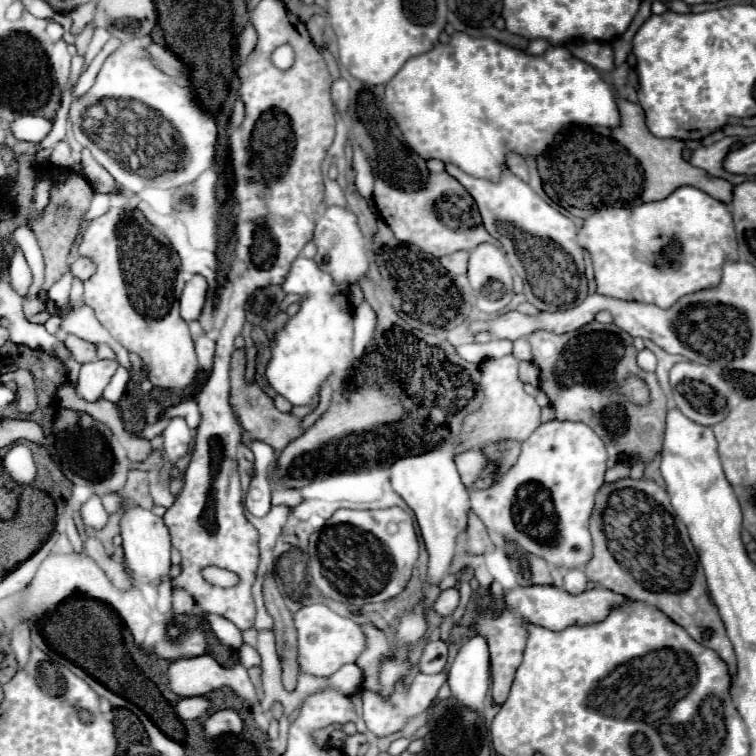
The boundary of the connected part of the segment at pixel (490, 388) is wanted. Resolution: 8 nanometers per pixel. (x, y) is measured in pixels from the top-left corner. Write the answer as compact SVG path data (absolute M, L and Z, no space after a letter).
M513 355L485 361L481 365L479 389L485 395L483 405L477 413L473 413L465 419L463 433L461 433L463 443L457 447L457 451L481 449L487 443L501 441L501 439L525 441L541 425L541 419L539 419L541 407L537 405L537 401L531 395L525 395L523 383L517 377L517 363L515 363Z

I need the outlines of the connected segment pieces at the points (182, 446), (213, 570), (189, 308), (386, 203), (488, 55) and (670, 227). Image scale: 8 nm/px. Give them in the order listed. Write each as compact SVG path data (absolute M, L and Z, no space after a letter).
M173 419L167 429L163 431L163 439L165 439L165 453L169 457L169 461L173 463L173 475L177 477L177 469L175 469L175 461L179 457L183 457L189 449L189 443L193 439L193 431L187 427L187 423L183 419Z
M209 566L203 570L203 576L207 581L220 587L231 587L239 582L235 573L215 566Z
M195 275L183 289L181 295L181 317L185 321L195 321L201 315L207 293L207 281L201 275Z
M447 171L429 173L429 179L417 191L391 187L379 175L375 175L373 201L379 215L393 229L399 241L417 245L421 251L431 253L433 257L443 257L459 249L473 249L473 245L483 241L495 243L481 225L481 215L477 213L473 197L469 197L467 189Z
M455 33L447 45L437 43L429 53L411 57L393 81L385 85L385 103L411 149L423 159L435 157L443 163L449 161L473 177L489 177L491 181L497 181L505 167L507 151L515 151L521 157L537 157L547 149L555 133L571 123L619 125L613 87L595 67L579 61L565 47L549 47L545 55L529 57L493 39L475 39L465 33Z
M679 187L667 199L653 203L601 207L585 219L577 243L591 255L599 295L653 303L663 309L683 295L717 285L725 259L737 257L727 203L695 187Z

